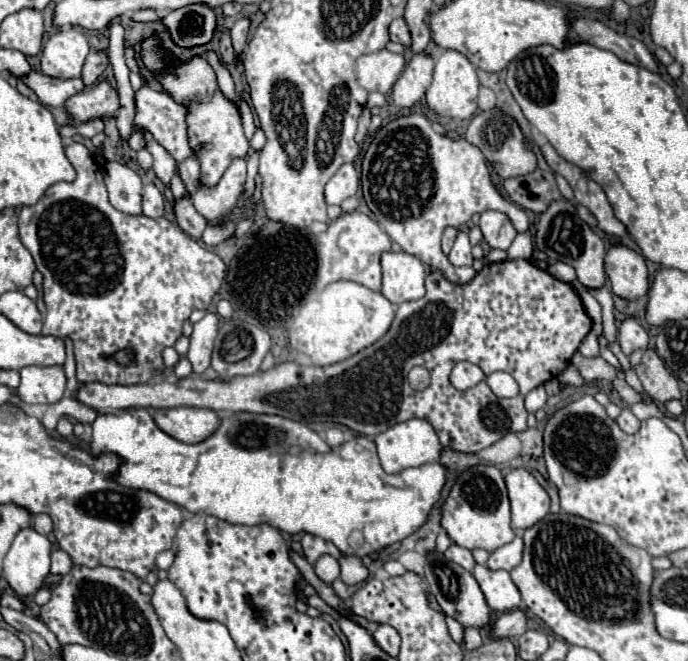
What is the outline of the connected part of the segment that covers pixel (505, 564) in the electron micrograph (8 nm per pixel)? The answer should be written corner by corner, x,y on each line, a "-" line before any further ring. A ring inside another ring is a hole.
515,537
511,543
495,549
489,555
487,567
493,569
493,571
497,571
497,569
511,571
513,567
517,567
521,563
521,551
523,551
523,539
521,537

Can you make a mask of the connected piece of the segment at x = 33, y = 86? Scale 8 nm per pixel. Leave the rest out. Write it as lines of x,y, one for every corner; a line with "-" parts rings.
29,71
29,75
19,77
47,107
63,107
63,103
85,89
85,83
81,79
55,79
49,75
43,75
39,71

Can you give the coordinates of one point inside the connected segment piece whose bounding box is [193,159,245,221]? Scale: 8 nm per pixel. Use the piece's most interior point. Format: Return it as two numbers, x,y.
211,202

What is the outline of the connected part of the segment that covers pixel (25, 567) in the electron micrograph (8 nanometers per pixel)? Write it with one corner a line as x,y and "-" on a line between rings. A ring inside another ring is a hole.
33,527
21,529
3,561
3,577
17,595
35,595
49,575
51,543

